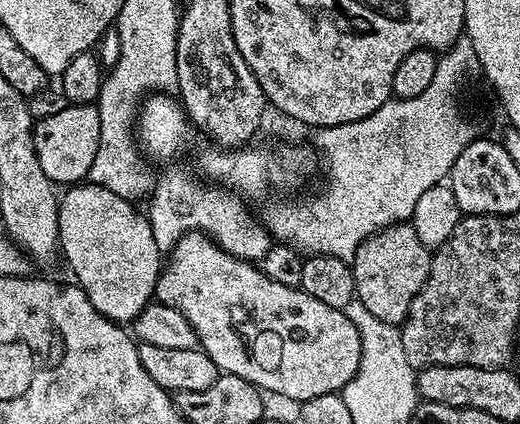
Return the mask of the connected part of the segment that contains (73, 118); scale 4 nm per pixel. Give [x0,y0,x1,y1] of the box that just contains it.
[34,104,100,186]

